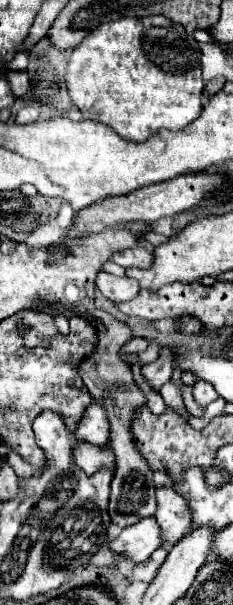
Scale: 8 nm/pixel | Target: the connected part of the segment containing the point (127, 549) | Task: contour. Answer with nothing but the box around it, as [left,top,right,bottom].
[110,518,162,564]

